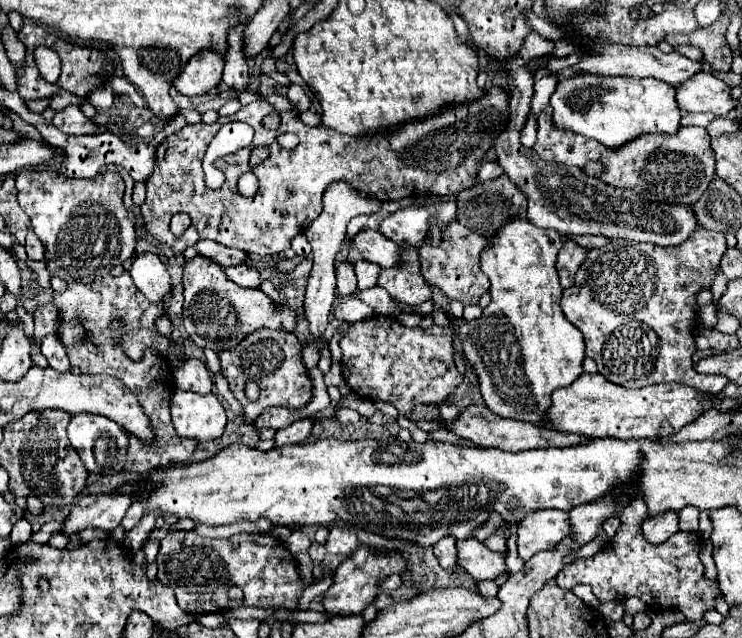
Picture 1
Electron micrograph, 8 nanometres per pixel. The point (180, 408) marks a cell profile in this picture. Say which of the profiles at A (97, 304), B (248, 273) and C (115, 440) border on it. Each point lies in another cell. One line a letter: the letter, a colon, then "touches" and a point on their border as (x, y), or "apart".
A: touches (172, 422)
B: apart
C: apart

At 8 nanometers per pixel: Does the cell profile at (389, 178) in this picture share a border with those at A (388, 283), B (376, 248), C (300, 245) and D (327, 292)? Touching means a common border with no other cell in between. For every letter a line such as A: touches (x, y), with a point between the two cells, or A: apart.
A: apart
B: apart
C: touches (294, 236)
D: touches (350, 185)

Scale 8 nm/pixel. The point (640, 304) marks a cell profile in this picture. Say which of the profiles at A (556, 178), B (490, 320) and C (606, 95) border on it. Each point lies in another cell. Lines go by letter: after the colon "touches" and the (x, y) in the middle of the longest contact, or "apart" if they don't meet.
A: touches (653, 243)
B: touches (571, 323)
C: apart

